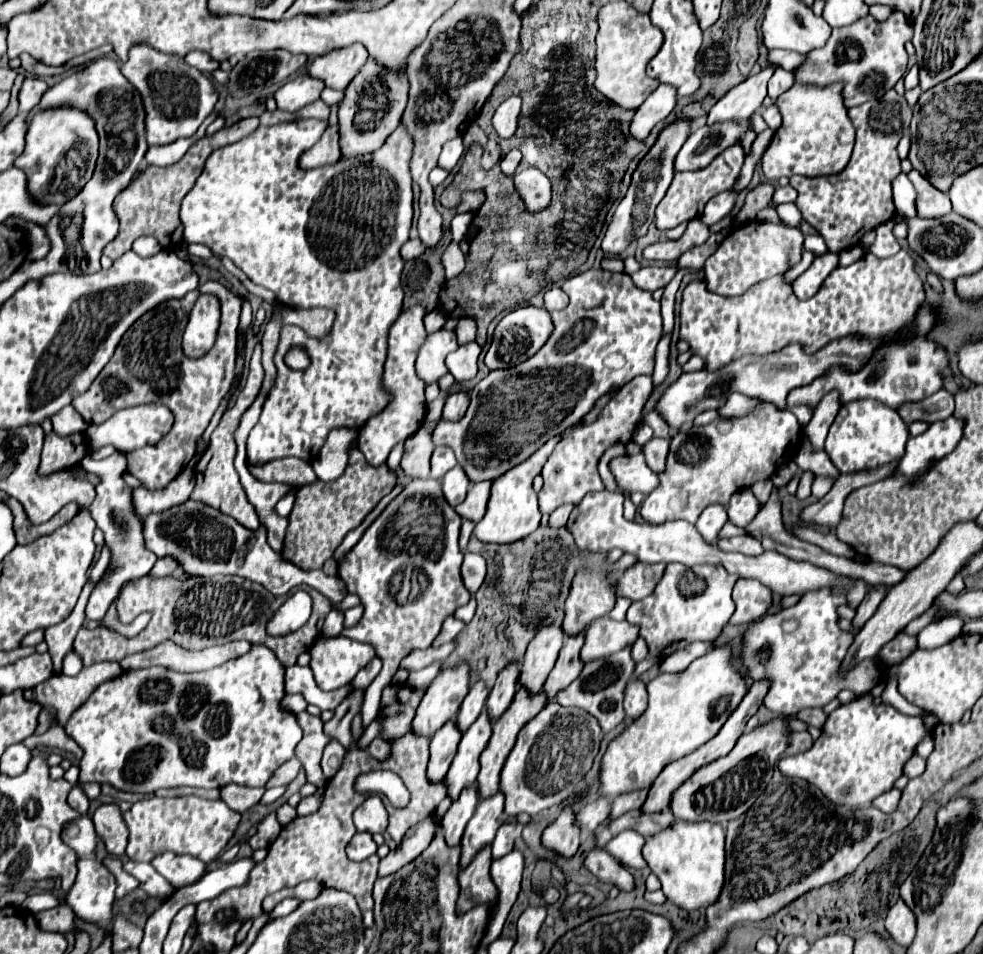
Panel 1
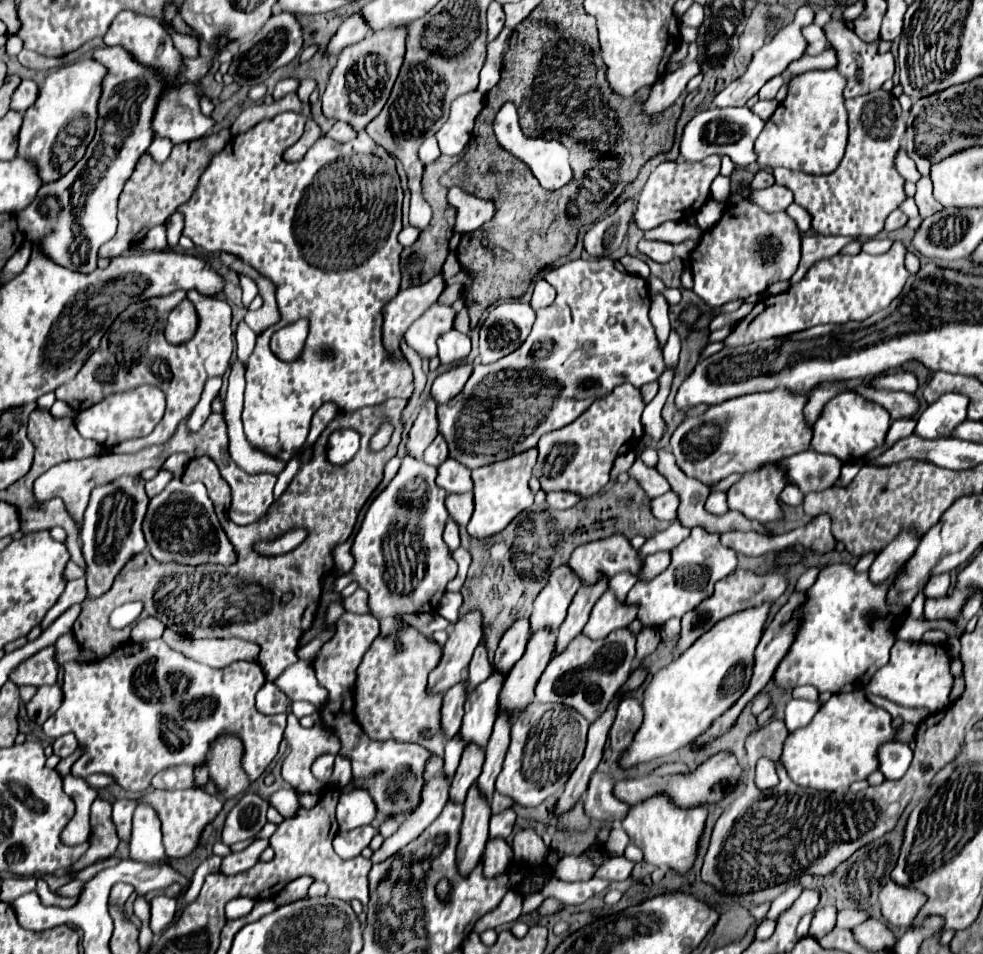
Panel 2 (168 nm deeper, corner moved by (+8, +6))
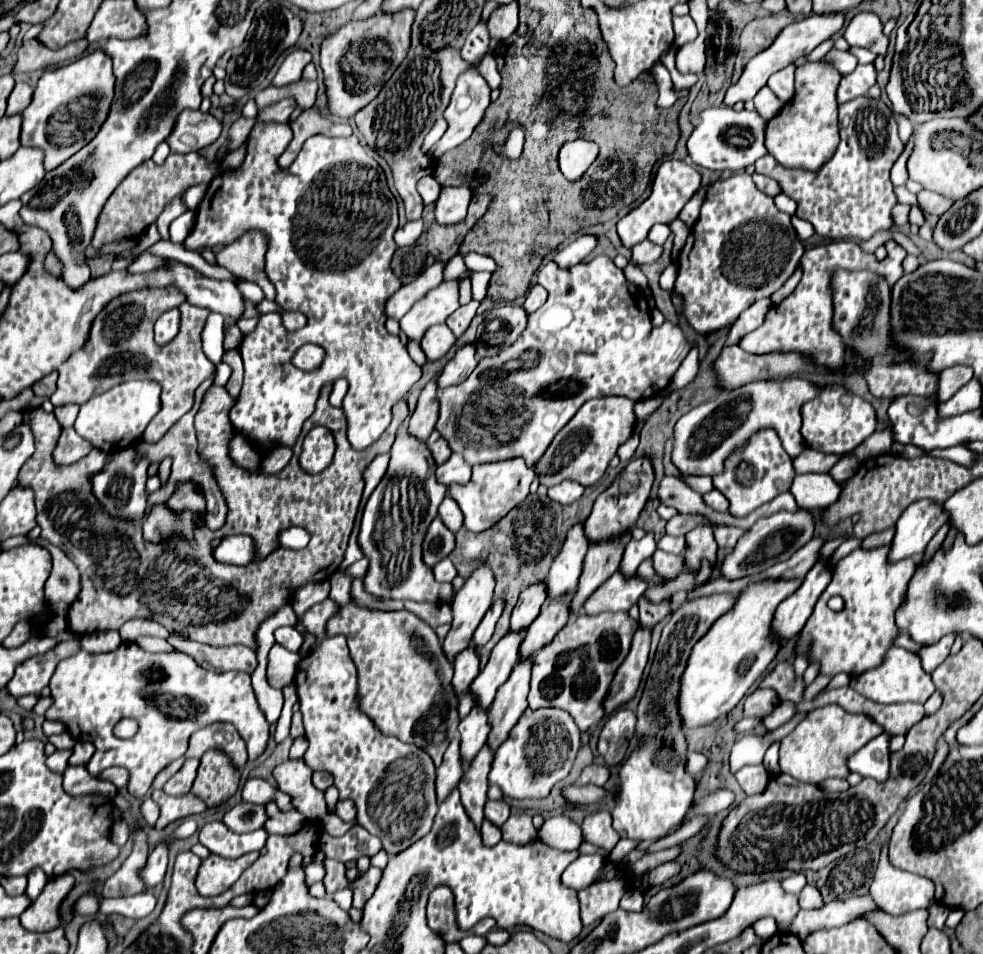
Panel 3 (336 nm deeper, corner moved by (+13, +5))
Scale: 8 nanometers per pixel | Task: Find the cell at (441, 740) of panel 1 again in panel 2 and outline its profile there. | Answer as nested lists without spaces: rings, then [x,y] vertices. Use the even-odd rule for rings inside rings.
[[[466,682],[454,684],[446,694],[444,694],[444,704],[442,704],[442,730],[446,732],[446,738],[452,738],[454,734],[460,732],[462,726],[462,716],[464,716],[464,700],[466,700]]]

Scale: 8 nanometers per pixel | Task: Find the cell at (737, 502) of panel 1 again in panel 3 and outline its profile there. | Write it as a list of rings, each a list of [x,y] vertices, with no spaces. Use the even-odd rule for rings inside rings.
[[[765,429],[749,439],[743,453],[727,459],[725,473],[713,477],[713,483],[729,499],[729,513],[733,513],[733,517],[747,517],[751,511],[755,511],[763,503],[769,503],[779,493],[789,491],[793,477],[795,469],[791,457],[781,447],[777,433],[773,429]]]

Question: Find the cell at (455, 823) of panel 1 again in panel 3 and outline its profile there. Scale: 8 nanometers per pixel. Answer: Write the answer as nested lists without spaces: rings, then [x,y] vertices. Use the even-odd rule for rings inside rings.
[[[473,707],[473,711],[459,723],[459,733],[461,733],[461,761],[467,767],[485,745],[489,733],[487,713],[479,707],[477,709]]]

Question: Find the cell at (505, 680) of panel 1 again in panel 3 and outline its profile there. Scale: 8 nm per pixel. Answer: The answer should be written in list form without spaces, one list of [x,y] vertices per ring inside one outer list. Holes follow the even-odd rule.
[[[531,585],[519,595],[519,601],[511,615],[511,629],[529,629],[529,625],[537,619],[541,605],[547,599],[545,585]]]

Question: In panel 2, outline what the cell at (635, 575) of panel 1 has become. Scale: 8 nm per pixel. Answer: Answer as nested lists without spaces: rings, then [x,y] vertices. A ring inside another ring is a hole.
[[[654,552],[644,558],[640,576],[646,580],[654,578],[654,576],[658,576],[658,572],[664,572],[668,566],[670,566],[670,552]]]

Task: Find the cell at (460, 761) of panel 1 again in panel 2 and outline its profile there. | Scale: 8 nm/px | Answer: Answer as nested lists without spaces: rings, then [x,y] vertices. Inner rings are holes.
[[[492,670],[490,678],[486,678],[478,688],[468,694],[466,714],[460,728],[464,742],[474,742],[478,746],[486,746],[490,738],[490,728],[494,726],[498,714],[498,694],[502,690],[504,676],[498,670]]]

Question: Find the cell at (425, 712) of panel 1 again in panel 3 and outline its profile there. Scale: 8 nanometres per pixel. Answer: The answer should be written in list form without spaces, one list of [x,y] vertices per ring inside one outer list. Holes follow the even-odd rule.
[[[479,567],[463,585],[463,589],[455,595],[453,599],[453,623],[451,631],[447,633],[443,641],[445,657],[453,663],[457,653],[469,645],[473,637],[473,629],[477,629],[481,617],[491,607],[491,597],[493,597],[493,587],[495,579],[493,573],[487,567]]]

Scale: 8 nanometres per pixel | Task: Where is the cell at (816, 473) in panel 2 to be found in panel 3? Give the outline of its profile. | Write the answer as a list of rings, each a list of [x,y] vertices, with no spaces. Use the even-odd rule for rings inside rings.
[[[843,457],[839,463],[835,463],[835,465],[831,467],[829,475],[831,475],[837,483],[841,483],[841,481],[849,479],[849,477],[855,473],[857,465],[859,465],[859,461],[857,461],[855,457]]]

